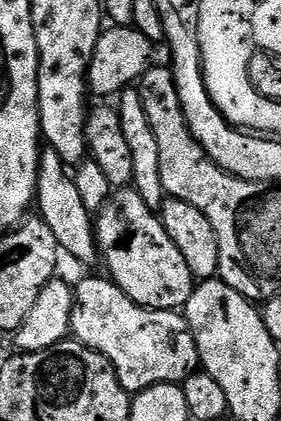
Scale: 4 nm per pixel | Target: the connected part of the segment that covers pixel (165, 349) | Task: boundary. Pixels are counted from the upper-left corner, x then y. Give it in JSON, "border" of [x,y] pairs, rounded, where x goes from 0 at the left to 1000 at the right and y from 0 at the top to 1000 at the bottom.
{"border":[[[370,656],[299,660],[285,672],[274,667],[263,686],[270,720],[256,743],[253,800],[288,822],[313,822],[335,836],[377,846],[377,855],[391,855],[413,879],[434,922],[459,936],[502,936],[520,922],[562,912],[651,912],[680,888],[701,886],[715,867],[712,836],[698,824],[698,796],[669,777],[669,758],[651,743],[623,736],[527,736],[495,727],[477,713],[463,713],[463,703],[438,698],[409,670]]]}

